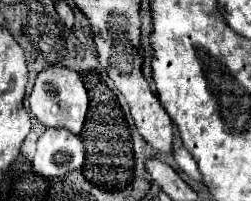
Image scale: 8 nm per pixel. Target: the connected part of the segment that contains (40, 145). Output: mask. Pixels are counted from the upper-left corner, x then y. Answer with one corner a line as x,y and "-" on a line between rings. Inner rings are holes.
46,128
36,142
32,160
34,172
46,178
66,176
84,164
84,144
80,136
70,134
66,128

